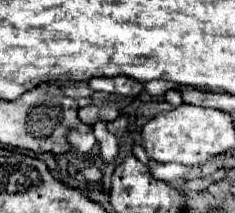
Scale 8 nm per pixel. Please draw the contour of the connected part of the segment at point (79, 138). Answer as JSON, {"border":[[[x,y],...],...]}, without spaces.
{"border":[[[70,131],[68,133],[68,141],[72,143],[72,147],[76,149],[76,151],[80,151],[80,153],[90,153],[92,151],[92,147],[94,147],[94,143],[96,143],[96,139],[94,139],[94,133],[78,133],[78,131]]]}

